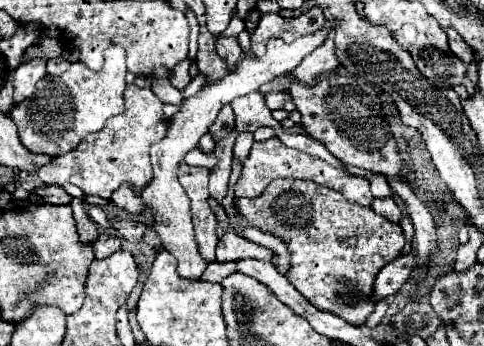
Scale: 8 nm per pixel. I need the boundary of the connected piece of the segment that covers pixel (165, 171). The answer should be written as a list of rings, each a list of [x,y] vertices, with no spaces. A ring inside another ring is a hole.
[[[271,38],[267,44],[266,54],[262,58],[244,58],[236,66],[236,70],[226,74],[222,80],[216,80],[214,84],[202,88],[194,96],[184,98],[180,102],[178,112],[170,118],[164,140],[156,142],[150,148],[150,158],[152,158],[152,166],[154,166],[154,180],[150,186],[144,188],[142,200],[146,200],[146,204],[154,216],[154,230],[156,230],[158,238],[162,240],[164,250],[174,254],[174,258],[178,260],[178,276],[180,278],[202,280],[202,272],[208,266],[198,250],[198,242],[194,236],[194,226],[192,226],[192,216],[190,216],[190,198],[186,196],[184,188],[178,184],[178,178],[176,178],[176,170],[178,170],[180,160],[208,132],[208,126],[216,120],[216,114],[224,104],[230,104],[234,98],[246,96],[246,94],[258,90],[262,84],[274,80],[276,76],[292,72],[302,62],[302,58],[304,56],[302,56],[300,48],[296,46],[296,40],[286,46],[280,38]]]

